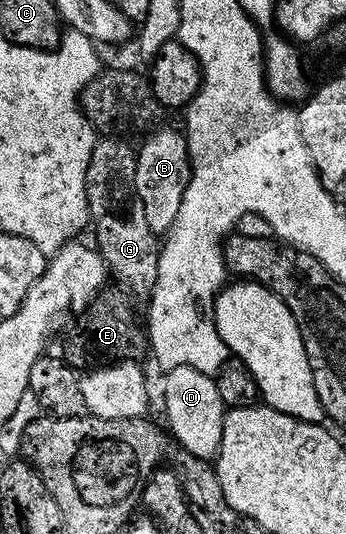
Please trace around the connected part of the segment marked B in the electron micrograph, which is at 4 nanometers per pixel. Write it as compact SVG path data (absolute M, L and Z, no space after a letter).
M158 127L148 134L141 149L136 150L135 191L143 203L143 215L147 215L147 227L158 235L169 232L175 215L179 215L179 203L183 203L183 191L189 182L189 148L185 142L186 134L177 129Z

